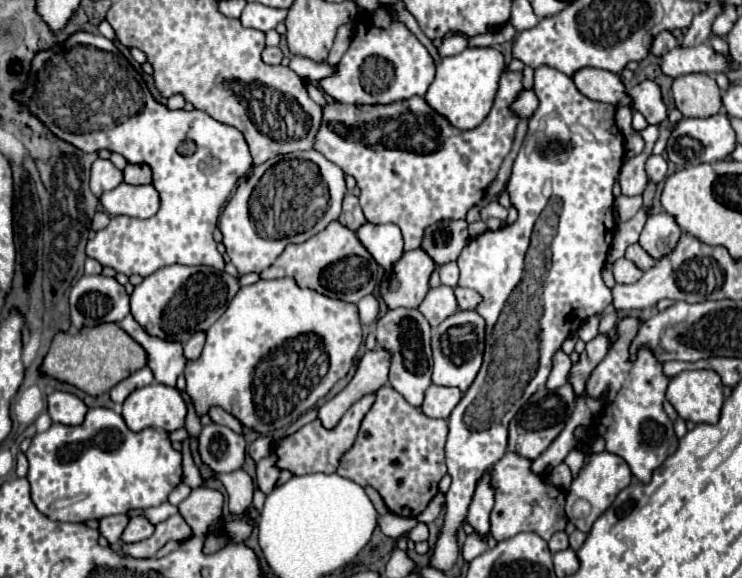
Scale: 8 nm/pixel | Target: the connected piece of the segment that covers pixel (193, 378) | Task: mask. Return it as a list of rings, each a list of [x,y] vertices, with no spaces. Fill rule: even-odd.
[[[293,278],[259,280],[257,284],[243,286],[229,302],[225,314],[207,330],[201,356],[185,366],[187,394],[191,396],[197,416],[207,414],[211,406],[219,406],[233,414],[243,426],[259,434],[269,434],[291,426],[313,408],[337,380],[347,376],[361,340],[363,332],[355,304],[327,298],[309,288],[299,288]]]

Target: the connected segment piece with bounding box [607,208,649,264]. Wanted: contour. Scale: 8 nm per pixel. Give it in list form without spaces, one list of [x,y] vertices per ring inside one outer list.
[[[641,208],[629,222],[623,222],[623,224],[617,224],[617,230],[615,230],[615,236],[613,236],[613,244],[611,244],[611,250],[609,250],[609,264],[613,264],[615,260],[623,258],[625,256],[625,250],[637,242],[639,238],[639,232],[647,220],[647,210]]]

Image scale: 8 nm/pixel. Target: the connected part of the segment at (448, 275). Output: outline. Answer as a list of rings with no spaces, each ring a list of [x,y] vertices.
[[[447,262],[445,266],[439,266],[439,276],[441,276],[441,284],[455,288],[457,280],[459,280],[459,268],[457,262]]]

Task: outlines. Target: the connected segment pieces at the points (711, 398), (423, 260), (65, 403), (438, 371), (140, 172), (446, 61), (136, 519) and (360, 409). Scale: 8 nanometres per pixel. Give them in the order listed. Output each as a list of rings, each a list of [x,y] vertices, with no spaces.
[[[683,370],[671,378],[665,398],[683,420],[715,424],[723,406],[723,384],[715,370]]]
[[[417,248],[405,252],[381,280],[381,296],[387,306],[417,308],[429,290],[429,276],[435,268],[437,264],[425,254],[425,250]]]
[[[69,392],[49,394],[47,404],[49,404],[49,416],[53,418],[53,422],[67,424],[67,426],[81,424],[89,410],[83,400],[79,400],[75,394],[69,394]]]
[[[459,310],[453,316],[449,316],[445,322],[441,322],[437,328],[433,328],[433,384],[437,386],[451,386],[465,392],[471,382],[475,380],[481,360],[483,360],[483,348],[485,348],[485,320],[475,310]]]
[[[127,164],[123,174],[127,184],[151,184],[151,168],[145,164]]]
[[[469,46],[461,54],[441,58],[441,62],[437,64],[437,76],[433,84],[429,86],[425,100],[433,110],[445,116],[453,126],[461,130],[477,128],[487,118],[493,106],[503,70],[505,70],[505,60],[499,50],[491,46],[489,48]]]
[[[137,514],[137,516],[133,516],[133,518],[131,518],[131,522],[129,522],[129,526],[125,528],[125,532],[123,532],[121,540],[123,540],[125,544],[141,542],[141,540],[149,538],[149,536],[153,534],[153,530],[155,530],[155,526],[153,526],[147,518],[143,518],[141,514]]]
[[[367,394],[365,398],[357,400],[341,418],[341,422],[333,428],[333,430],[325,430],[321,426],[319,420],[303,426],[299,432],[295,432],[293,436],[281,440],[277,444],[277,456],[279,456],[279,468],[281,470],[291,470],[295,476],[299,474],[309,474],[309,472],[325,472],[331,474],[337,470],[339,466],[339,458],[343,456],[345,450],[349,450],[349,446],[353,446],[353,438],[357,436],[359,424],[363,420],[363,416],[371,410],[373,406],[373,398],[375,394]]]

